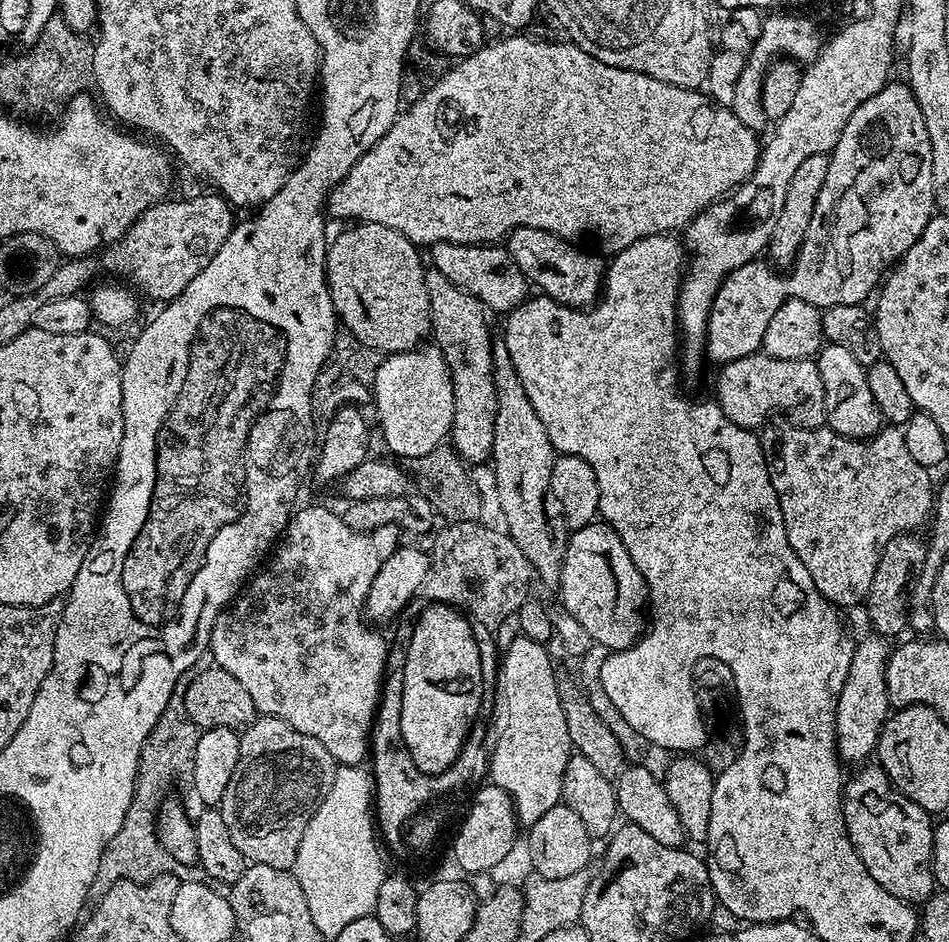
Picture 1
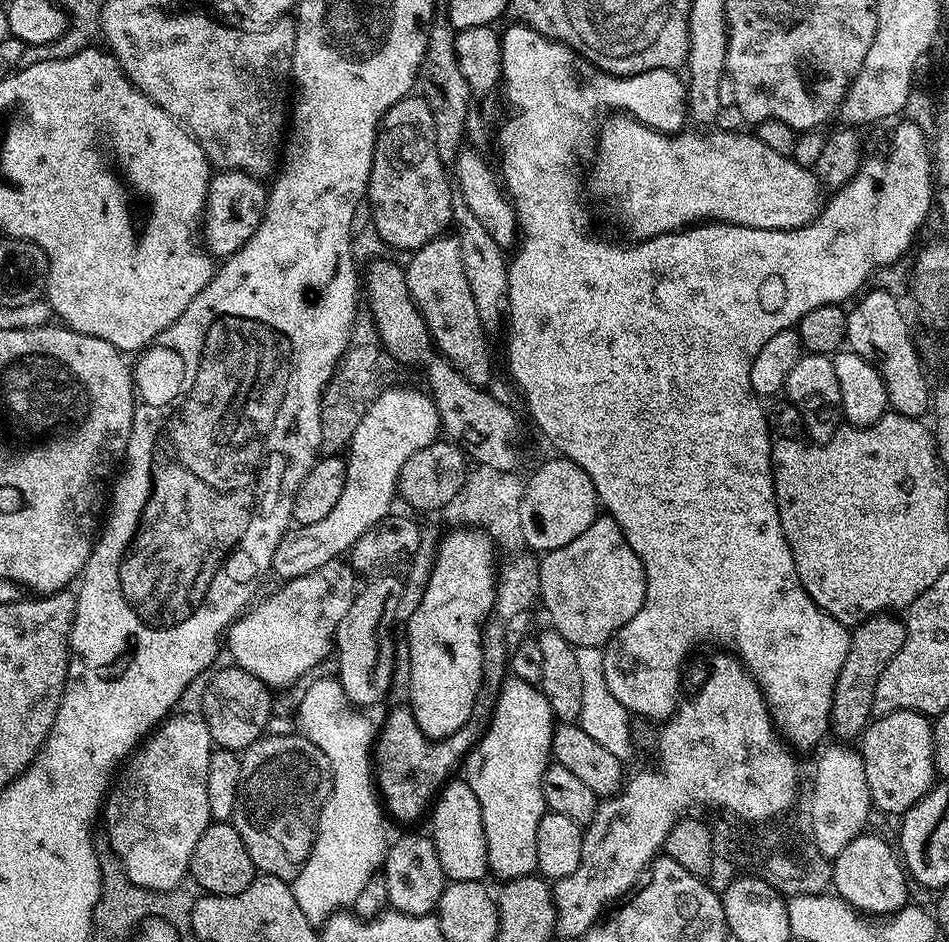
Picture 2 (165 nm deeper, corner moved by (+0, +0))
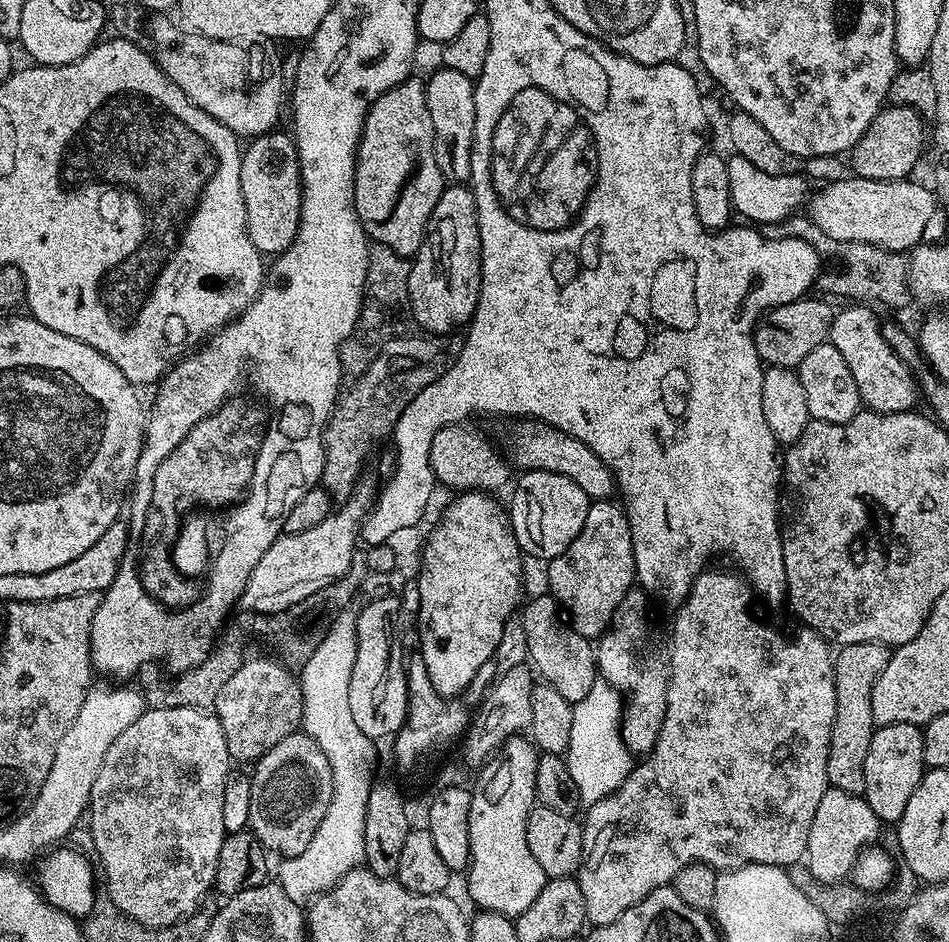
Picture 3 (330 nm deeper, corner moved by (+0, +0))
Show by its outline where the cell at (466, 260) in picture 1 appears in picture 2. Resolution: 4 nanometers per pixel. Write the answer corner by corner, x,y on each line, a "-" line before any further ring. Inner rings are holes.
419,94
403,96
398,103
390,106
384,121
380,123
379,132
376,133
376,149
372,155
372,169
366,193
366,204
372,207
370,221
377,228
385,245
392,247
393,244
396,248
409,250
421,248
436,237
445,235
447,228
444,227
453,223
451,207
446,206
446,198
451,197
453,192
449,169
438,154
434,114
427,100

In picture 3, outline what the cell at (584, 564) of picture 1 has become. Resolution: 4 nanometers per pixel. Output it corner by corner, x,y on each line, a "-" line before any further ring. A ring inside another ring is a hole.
611,499
589,503
586,522
561,556
547,565
551,595
566,613
573,630
582,636
599,638
608,629
619,603
634,588
636,567
628,516

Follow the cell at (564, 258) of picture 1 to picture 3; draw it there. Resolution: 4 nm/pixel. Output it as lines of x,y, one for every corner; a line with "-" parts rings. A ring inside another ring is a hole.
443,66
426,80
426,102
430,106
430,122
434,122
434,154
438,170
442,170
445,181
464,182
472,175
470,158
474,142
474,94
473,77
458,74

